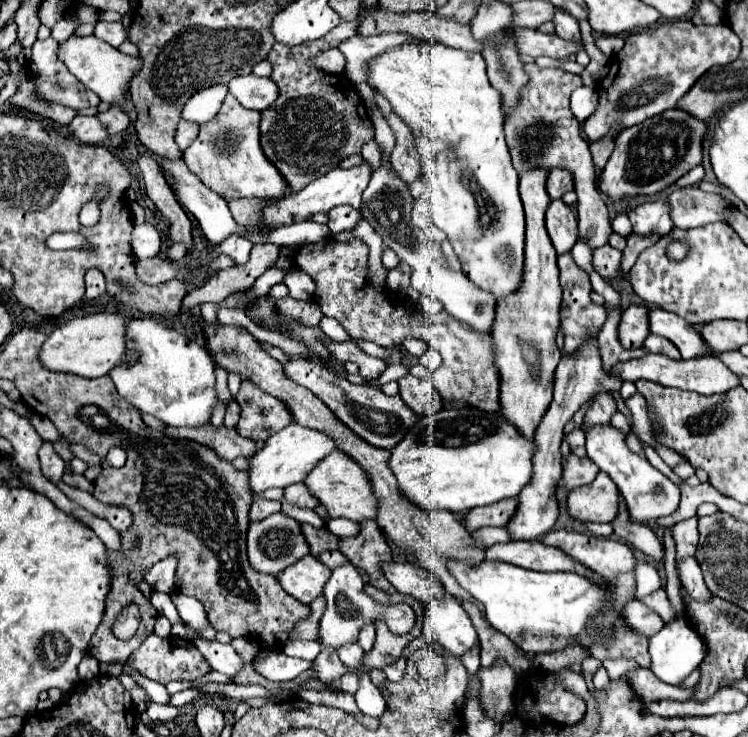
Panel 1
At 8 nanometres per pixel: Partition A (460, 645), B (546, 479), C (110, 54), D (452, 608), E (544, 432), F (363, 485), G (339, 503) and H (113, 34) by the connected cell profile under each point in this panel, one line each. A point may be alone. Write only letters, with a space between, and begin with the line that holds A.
A D
B E
C
F G
H

